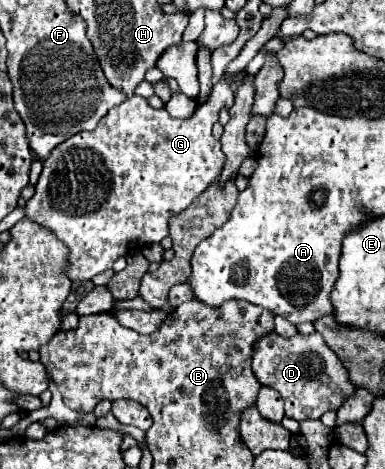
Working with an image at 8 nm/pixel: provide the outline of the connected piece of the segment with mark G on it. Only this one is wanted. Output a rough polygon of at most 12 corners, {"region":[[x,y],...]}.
{"region":[[224,74],[186,120],[132,96],[52,150],[26,218],[70,280],[168,236],[220,176]]}

